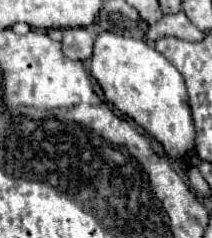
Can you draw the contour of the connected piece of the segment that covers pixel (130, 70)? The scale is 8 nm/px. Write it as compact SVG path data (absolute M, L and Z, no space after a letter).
M100 31L94 39L90 73L102 87L108 102L120 113L132 117L152 137L156 137L170 157L188 157L194 153L194 125L188 107L184 77L146 41Z

